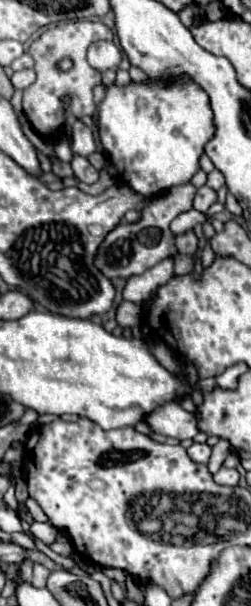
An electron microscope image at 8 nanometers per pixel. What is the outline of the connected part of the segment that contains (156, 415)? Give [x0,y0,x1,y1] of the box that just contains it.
[146,403,198,441]

